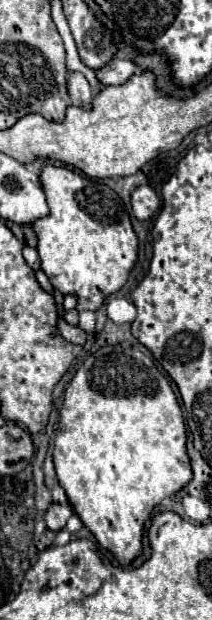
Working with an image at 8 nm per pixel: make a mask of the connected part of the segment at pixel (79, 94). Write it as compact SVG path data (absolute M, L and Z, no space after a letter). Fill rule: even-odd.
M73 71L69 75L69 81L67 81L67 91L69 91L69 97L71 97L71 103L75 107L81 107L81 109L89 109L91 101L93 101L93 91L91 91L91 85L87 83L87 79Z

